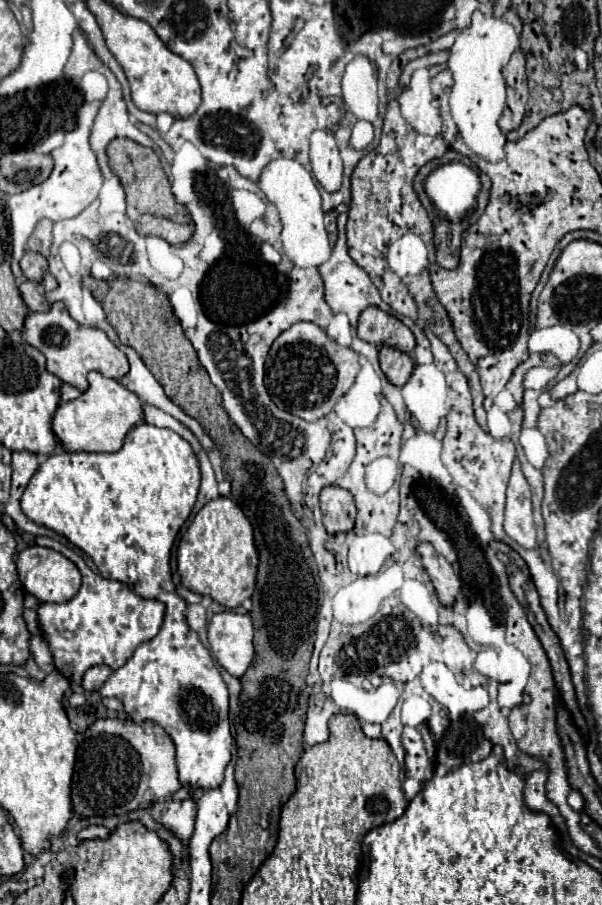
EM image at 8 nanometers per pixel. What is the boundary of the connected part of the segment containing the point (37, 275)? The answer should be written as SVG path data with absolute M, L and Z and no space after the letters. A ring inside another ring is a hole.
M26 252L24 258L20 260L20 266L22 266L22 272L24 272L26 278L30 278L36 284L40 284L42 276L48 270L48 260L38 252Z

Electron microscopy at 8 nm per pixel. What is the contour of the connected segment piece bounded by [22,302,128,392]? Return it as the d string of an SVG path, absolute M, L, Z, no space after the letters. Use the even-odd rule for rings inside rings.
M54 302L48 312L30 312L24 318L22 338L46 356L48 372L58 376L62 382L76 386L82 392L88 388L86 376L92 370L108 378L122 378L128 372L126 356L108 340L108 336L98 328L80 326L76 320L70 318L62 302Z

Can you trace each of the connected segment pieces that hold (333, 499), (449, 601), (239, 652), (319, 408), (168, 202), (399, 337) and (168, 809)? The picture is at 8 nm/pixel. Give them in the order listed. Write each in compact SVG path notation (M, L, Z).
M338 486L322 488L320 510L322 510L324 528L328 534L348 532L354 528L356 506L354 506L354 498L348 490L338 488Z
M420 544L418 554L422 556L424 570L428 572L436 594L444 606L452 606L460 592L460 578L454 568L432 548L432 544Z
M220 612L214 614L208 624L208 642L212 656L236 678L240 678L253 661L255 650L252 636L254 630L248 614Z
M296 322L284 330L272 344L266 358L266 378L272 402L298 418L320 420L330 414L340 396L348 392L360 372L358 354L352 348L340 346L312 322Z
M114 138L108 144L106 154L108 154L108 164L112 172L122 182L122 188L126 192L126 214L134 222L138 234L160 236L170 244L186 242L194 232L194 224L190 220L188 210L174 200L170 182L160 166L160 158L156 156L156 152L138 142L132 142L126 138Z
M376 306L366 308L358 320L358 338L376 346L392 346L410 354L416 346L414 334L392 314Z
M166 798L164 802L152 806L152 818L164 828L168 828L174 836L178 836L184 846L188 844L194 832L194 812L196 812L194 800L172 802L170 798Z

